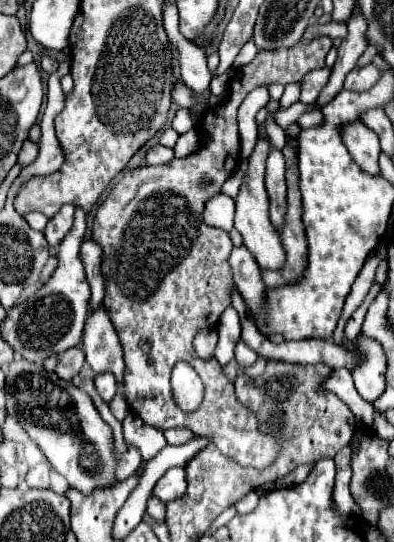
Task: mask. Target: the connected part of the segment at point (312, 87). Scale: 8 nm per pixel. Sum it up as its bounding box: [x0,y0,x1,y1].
[299,67,329,103]

